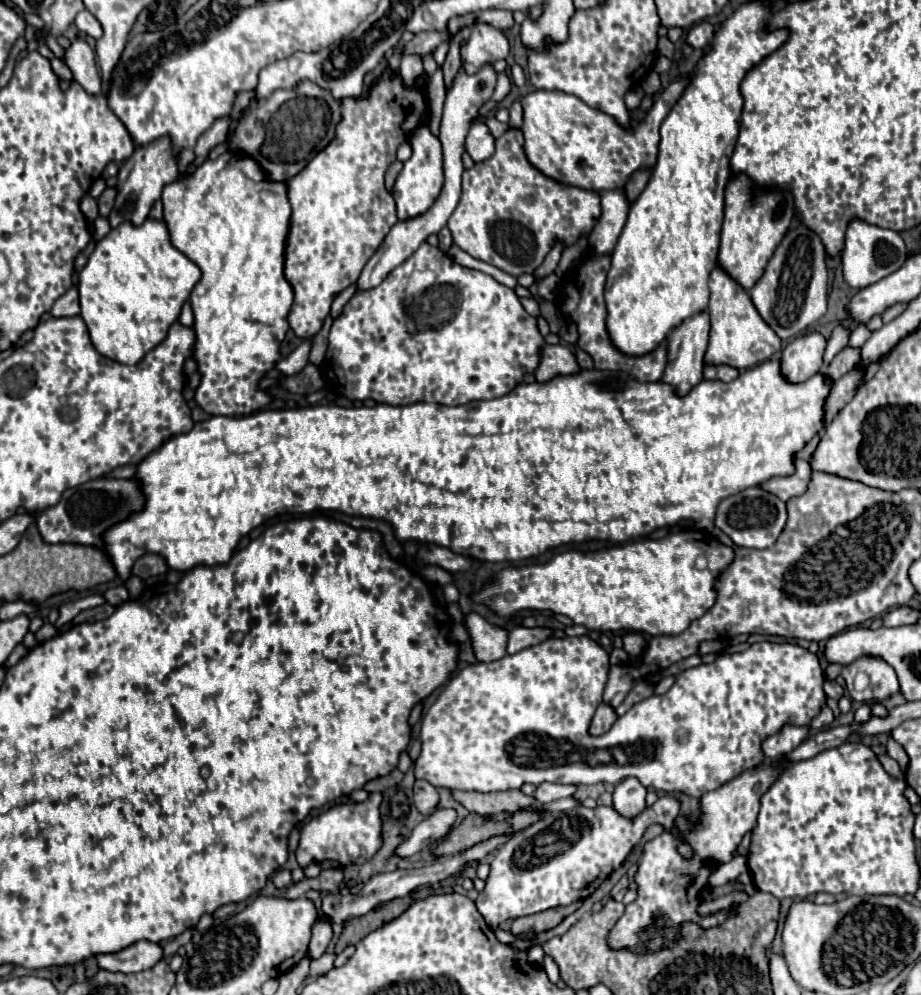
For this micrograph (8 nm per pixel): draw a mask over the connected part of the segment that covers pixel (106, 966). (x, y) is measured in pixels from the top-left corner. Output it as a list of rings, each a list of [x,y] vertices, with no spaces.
[[[139,940],[119,952],[99,954],[99,956],[95,956],[95,960],[101,970],[131,974],[131,972],[141,972],[141,970],[155,966],[161,960],[161,956],[163,956],[163,950],[159,944]]]

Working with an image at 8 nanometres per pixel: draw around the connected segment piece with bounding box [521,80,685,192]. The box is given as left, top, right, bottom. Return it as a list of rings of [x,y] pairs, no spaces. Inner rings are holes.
[[[675,80],[655,98],[647,118],[633,130],[623,130],[611,116],[587,106],[577,96],[565,92],[535,90],[523,98],[523,134],[525,154],[529,162],[545,176],[589,190],[623,188],[631,172],[639,168],[653,168],[657,160],[659,126],[671,106],[679,100],[685,80]]]

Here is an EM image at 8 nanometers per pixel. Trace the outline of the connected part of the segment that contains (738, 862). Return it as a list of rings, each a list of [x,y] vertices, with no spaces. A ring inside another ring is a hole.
[[[737,854],[727,864],[721,864],[719,868],[715,868],[715,872],[707,878],[707,886],[711,886],[711,888],[723,886],[731,880],[737,880],[743,872],[747,872],[747,858]]]

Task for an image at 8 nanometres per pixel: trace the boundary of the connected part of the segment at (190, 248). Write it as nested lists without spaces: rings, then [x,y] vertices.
[[[225,150],[225,154],[221,154],[219,158],[205,160],[193,172],[183,174],[181,178],[177,178],[175,182],[171,182],[163,188],[163,218],[167,222],[173,246],[179,252],[183,252],[189,260],[193,260],[203,272],[199,284],[193,288],[191,298],[189,298],[189,302],[193,306],[193,314],[195,314],[193,330],[197,334],[197,344],[195,344],[195,354],[193,356],[199,364],[199,372],[203,374],[203,380],[201,380],[201,384],[195,392],[195,400],[209,414],[225,414],[225,416],[253,414],[269,402],[269,396],[265,392],[259,392],[257,382],[279,360],[279,342],[285,340],[285,334],[289,330],[287,314],[289,314],[289,308],[293,304],[293,288],[291,288],[291,284],[287,282],[287,278],[283,274],[283,268],[285,268],[285,242],[287,242],[287,234],[289,234],[289,226],[291,226],[291,204],[289,204],[289,198],[287,198],[287,188],[285,188],[285,184],[275,184],[275,182],[267,180],[267,176],[263,176],[263,168],[259,168],[259,164],[255,164],[255,160],[247,160],[247,156],[239,156],[239,152]]]

